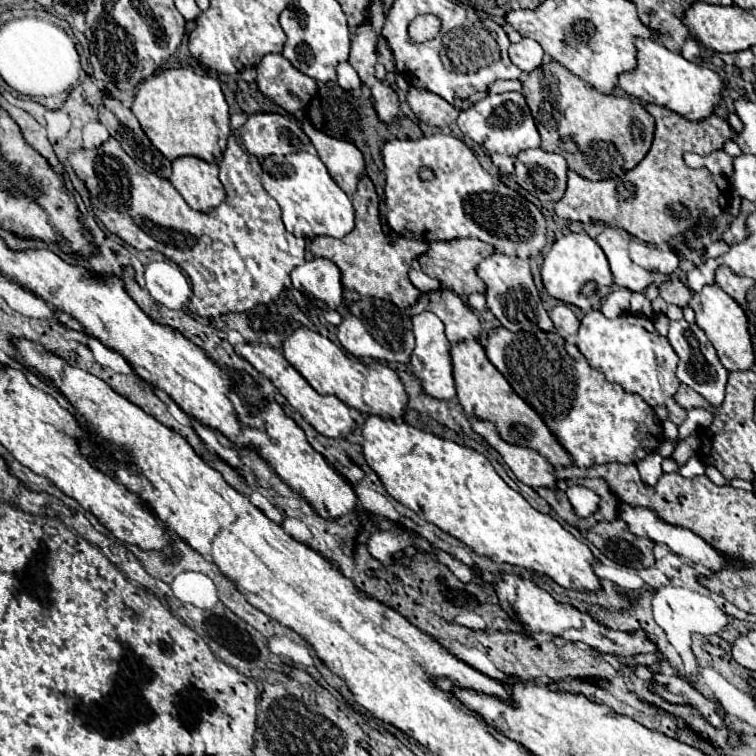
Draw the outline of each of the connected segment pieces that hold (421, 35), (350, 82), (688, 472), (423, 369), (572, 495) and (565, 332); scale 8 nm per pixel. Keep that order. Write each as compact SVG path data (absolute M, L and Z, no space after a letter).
M424 13L416 17L412 25L408 25L408 37L412 37L412 41L416 43L430 41L432 37L436 37L436 33L440 33L440 19L432 13Z
M340 63L338 65L338 85L346 91L354 91L354 89L360 89L362 87L362 81L356 73L356 69L350 65L350 63Z
M694 457L694 459L690 459L684 467L680 467L678 469L678 473L682 475L682 477L698 477L698 475L704 475L704 465Z
M422 311L420 315L412 317L412 333L414 333L416 345L412 349L408 367L418 377L424 393L428 393L434 399L444 399L444 401L456 399L456 387L454 387L452 365L450 365L450 343L444 337L444 323L434 313Z
M568 487L566 495L568 495L574 511L580 517L588 517L588 515L592 515L598 509L600 497L594 491L586 489L586 487Z
M556 305L552 311L550 311L550 319L554 323L554 329L556 333L560 333L564 339L572 339L576 333L578 333L578 317L574 315L574 311L566 305Z

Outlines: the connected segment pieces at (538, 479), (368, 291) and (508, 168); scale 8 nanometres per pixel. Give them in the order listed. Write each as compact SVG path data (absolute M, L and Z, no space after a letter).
M472 419L472 427L480 437L484 437L504 457L506 465L512 469L512 473L522 483L530 485L532 489L536 489L536 487L554 489L556 487L556 477L552 473L552 465L542 455L538 455L532 449L524 449L524 447L502 441L494 423L490 423L490 421Z
M362 175L358 181L358 191L352 197L354 211L356 211L356 227L342 239L334 237L314 237L312 239L312 255L324 257L334 261L340 267L342 283L346 289L358 291L360 295L370 295L378 299L392 301L400 309L408 309L418 301L422 295L410 281L408 281L408 269L412 265L412 259L422 255L428 249L426 241L410 239L410 245L390 245L388 237L384 235L379 211L379 197L374 191L372 181Z
M494 153L492 155L492 163L500 169L500 173L506 173L506 175L514 173L514 159L510 155L498 155L498 153Z

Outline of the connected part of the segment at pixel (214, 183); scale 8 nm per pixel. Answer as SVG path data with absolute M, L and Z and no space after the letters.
M198 157L176 159L170 183L192 209L202 213L212 211L226 199L226 191L218 179L218 165L210 165Z

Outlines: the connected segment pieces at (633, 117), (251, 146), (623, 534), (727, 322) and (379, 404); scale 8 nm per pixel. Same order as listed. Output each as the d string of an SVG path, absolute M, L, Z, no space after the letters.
M546 61L522 81L522 95L540 133L540 147L560 153L568 167L590 181L622 177L648 153L654 139L654 117L638 99L606 95L570 73L558 61Z
M252 113L238 129L240 143L256 157L290 155L296 151L314 153L314 147L296 121L280 113Z
M618 517L614 521L598 521L592 529L586 529L584 535L608 559L622 563L624 567L646 569L656 561L652 555L652 541L630 533Z
M704 285L700 293L692 295L690 307L696 313L696 323L706 331L708 339L718 351L718 357L722 365L728 371L744 371L754 365L754 351L752 351L752 341L750 341L750 331L748 331L748 317L740 305L728 293L724 293L718 285Z
M298 327L292 335L288 335L282 341L282 355L286 361L302 373L302 377L320 393L320 395L336 395L340 401L344 401L348 407L360 411L362 415L378 415L382 419L394 419L400 421L408 395L396 375L390 367L372 361L370 365L362 363L356 357L346 355L336 343L332 343L328 337L310 331L306 327Z

